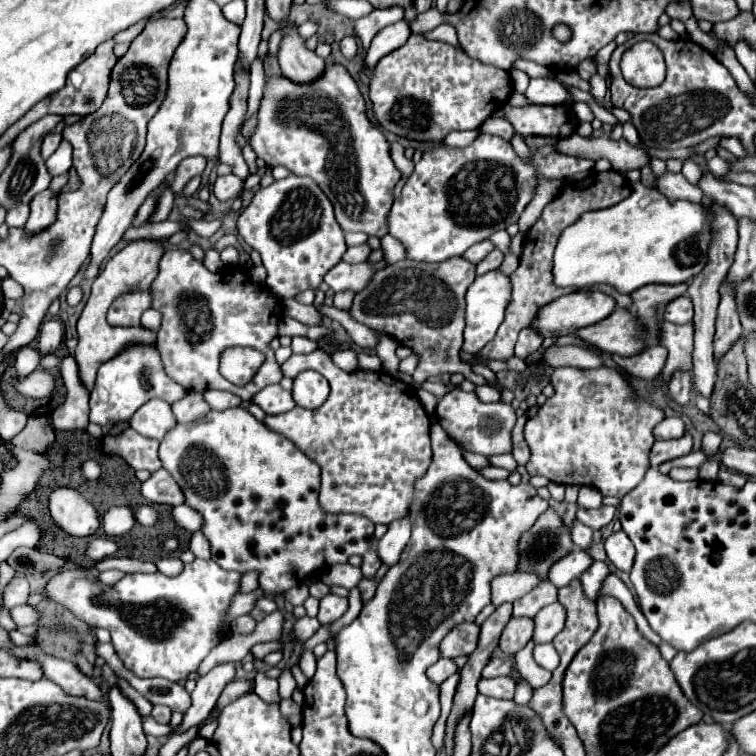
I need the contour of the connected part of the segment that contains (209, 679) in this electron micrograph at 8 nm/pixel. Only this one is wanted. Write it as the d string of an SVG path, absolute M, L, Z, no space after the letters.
M221 664L221 666L213 668L209 674L201 676L197 680L195 690L191 692L193 706L189 708L189 712L185 712L181 724L175 728L173 734L183 734L189 728L201 724L213 710L213 704L217 702L217 696L223 692L225 684L229 684L229 680L233 680L233 678L235 678L233 664Z

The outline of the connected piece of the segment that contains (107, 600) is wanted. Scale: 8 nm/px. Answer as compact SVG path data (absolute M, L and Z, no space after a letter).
M197 558L185 564L185 570L175 578L161 572L127 574L115 586L103 586L89 570L65 566L47 582L43 598L61 604L89 626L107 628L119 658L139 678L159 676L185 682L221 642L221 622L231 598L239 592L241 576L239 572L223 570L215 560Z

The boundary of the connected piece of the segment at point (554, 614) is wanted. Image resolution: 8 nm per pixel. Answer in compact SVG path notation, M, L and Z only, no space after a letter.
M549 604L549 608L543 608L533 618L535 630L533 630L533 642L535 644L547 644L553 642L553 638L563 630L565 626L565 612L561 612L561 604Z

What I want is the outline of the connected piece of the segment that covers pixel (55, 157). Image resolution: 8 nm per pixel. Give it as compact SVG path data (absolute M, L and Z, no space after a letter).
M61 140L59 148L51 154L51 158L45 164L51 176L65 174L71 168L71 144L67 140Z

